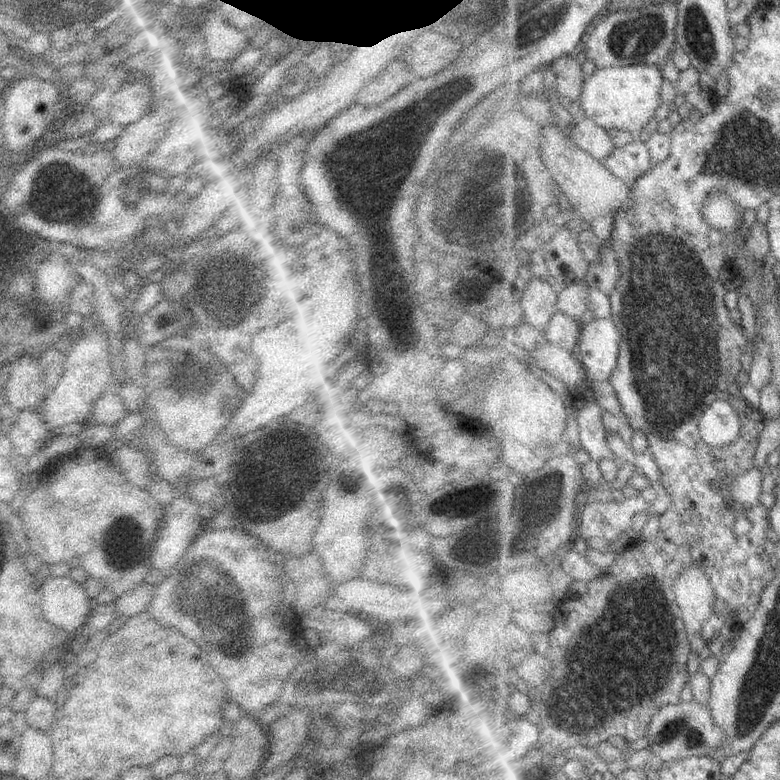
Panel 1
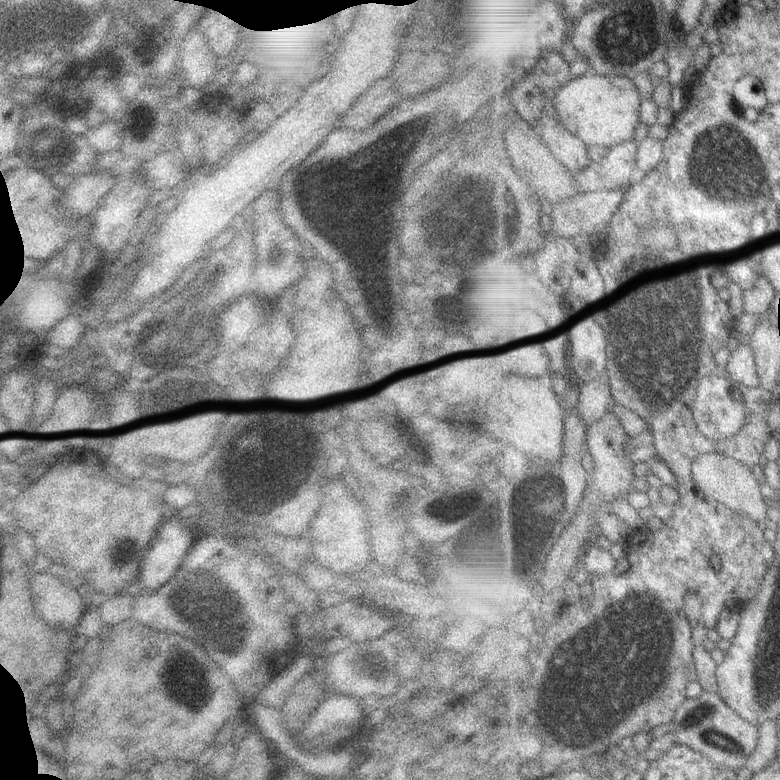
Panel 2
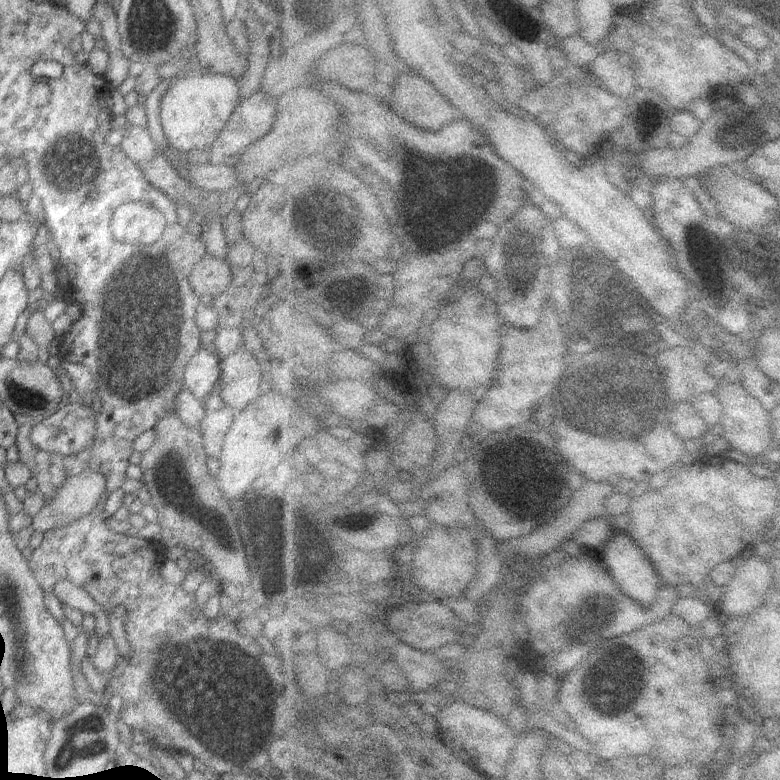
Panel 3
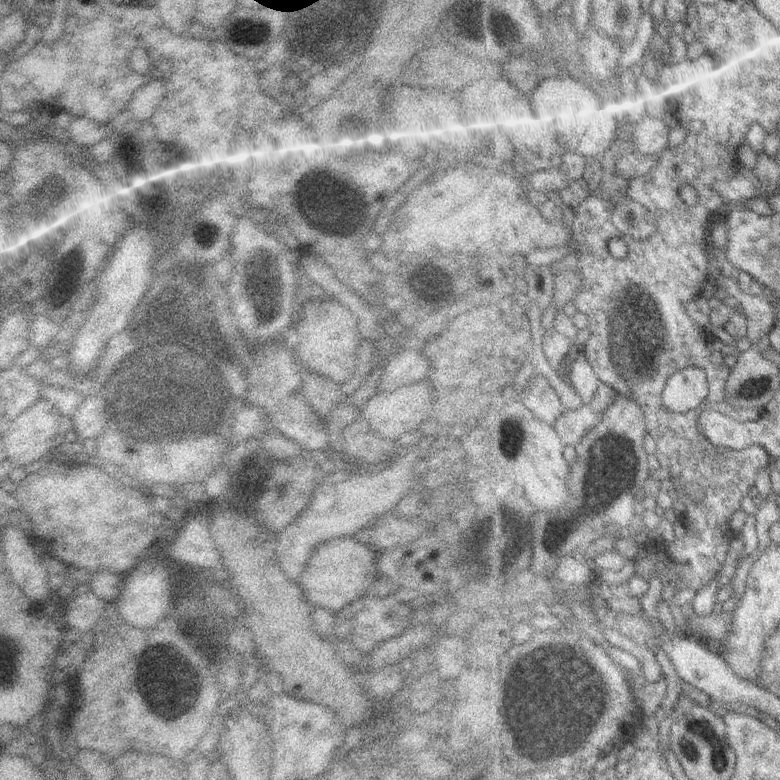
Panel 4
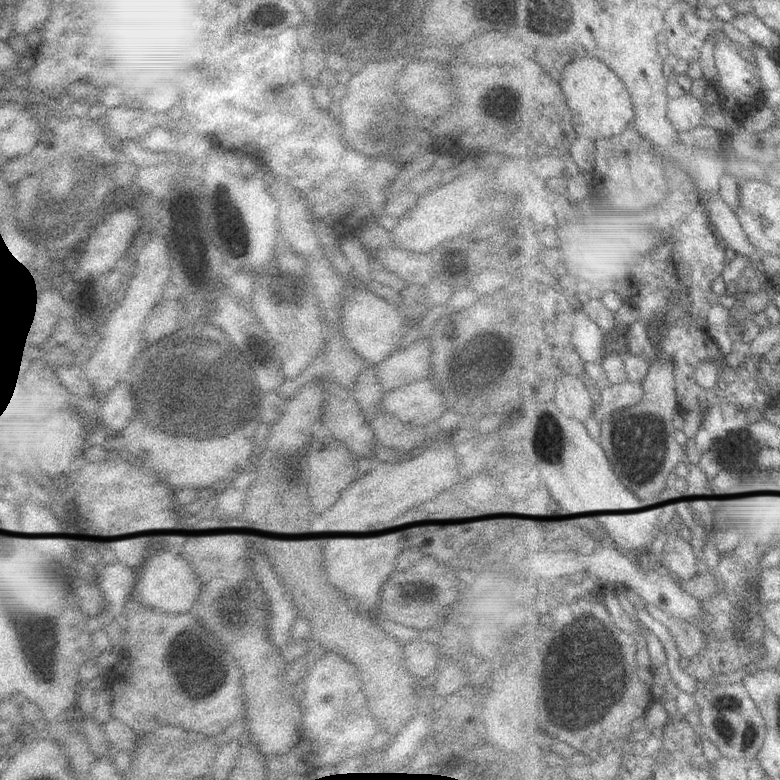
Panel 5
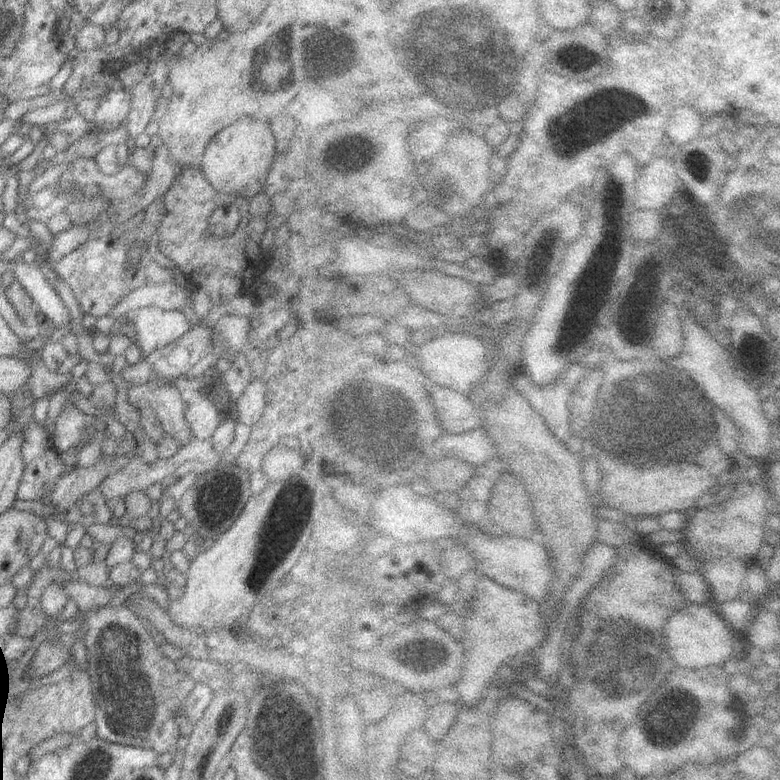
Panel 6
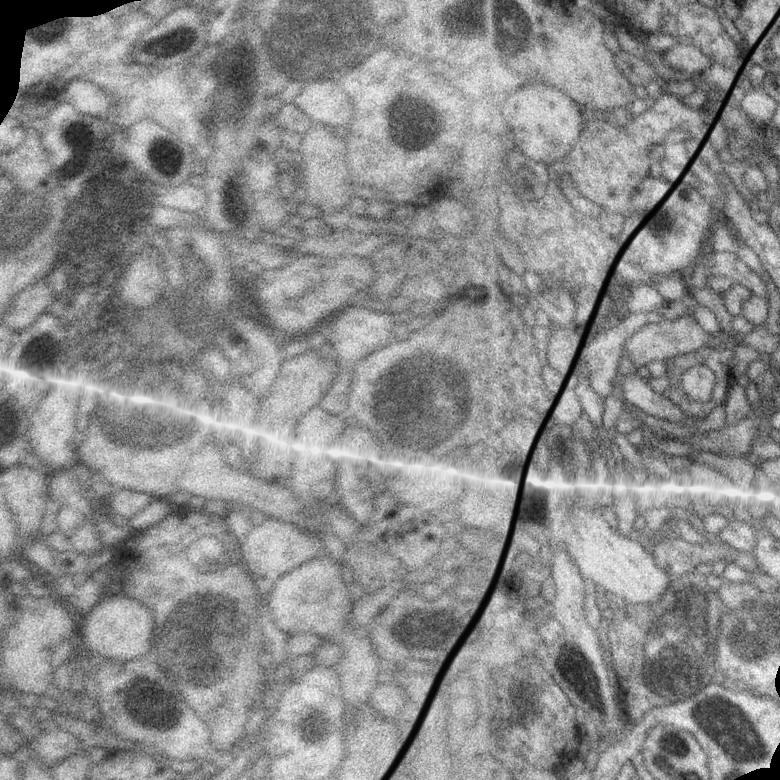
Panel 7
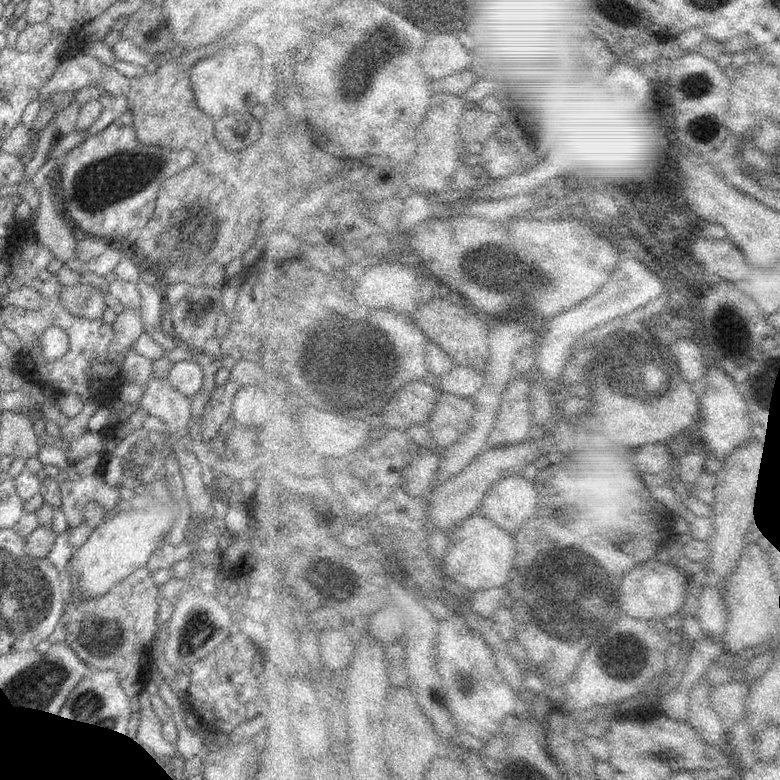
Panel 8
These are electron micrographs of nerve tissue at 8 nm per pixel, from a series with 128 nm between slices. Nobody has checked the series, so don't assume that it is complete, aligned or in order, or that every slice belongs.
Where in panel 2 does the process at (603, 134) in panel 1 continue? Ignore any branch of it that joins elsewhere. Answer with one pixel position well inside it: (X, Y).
(575, 155)

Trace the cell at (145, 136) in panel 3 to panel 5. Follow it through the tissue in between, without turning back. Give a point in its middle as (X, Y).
(685, 113)

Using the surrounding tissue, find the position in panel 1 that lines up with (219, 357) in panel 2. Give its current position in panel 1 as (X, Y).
(226, 331)

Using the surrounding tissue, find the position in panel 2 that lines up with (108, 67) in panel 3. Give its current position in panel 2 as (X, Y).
(675, 65)

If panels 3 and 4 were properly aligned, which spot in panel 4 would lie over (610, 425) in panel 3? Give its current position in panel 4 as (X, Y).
(174, 424)

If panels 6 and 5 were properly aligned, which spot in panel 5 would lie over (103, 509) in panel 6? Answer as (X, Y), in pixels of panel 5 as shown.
(743, 446)

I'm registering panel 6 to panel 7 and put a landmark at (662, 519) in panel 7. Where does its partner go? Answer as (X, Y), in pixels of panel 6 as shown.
(147, 563)

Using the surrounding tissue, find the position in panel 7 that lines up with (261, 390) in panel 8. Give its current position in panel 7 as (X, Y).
(501, 435)

